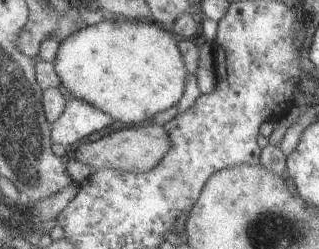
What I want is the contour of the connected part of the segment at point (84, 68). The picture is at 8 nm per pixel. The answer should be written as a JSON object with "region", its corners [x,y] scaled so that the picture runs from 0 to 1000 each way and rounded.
{"region":[[[335,64],[323,72],[304,96],[282,100],[232,124],[216,137],[191,173],[179,205],[179,225],[169,249],[169,273],[188,317],[191,357],[213,386],[235,386],[241,398],[270,406],[345,462],[357,486],[379,486],[379,494],[404,494],[404,502],[429,502],[429,494],[448,494],[448,486],[467,486],[473,466],[486,466],[489,454],[520,442],[527,430],[549,422],[577,386],[577,349],[589,305],[589,285],[574,245],[574,225],[558,193],[561,157],[536,120],[517,120],[492,100],[480,84],[433,84],[429,92],[411,92],[411,84],[354,84]]]}

